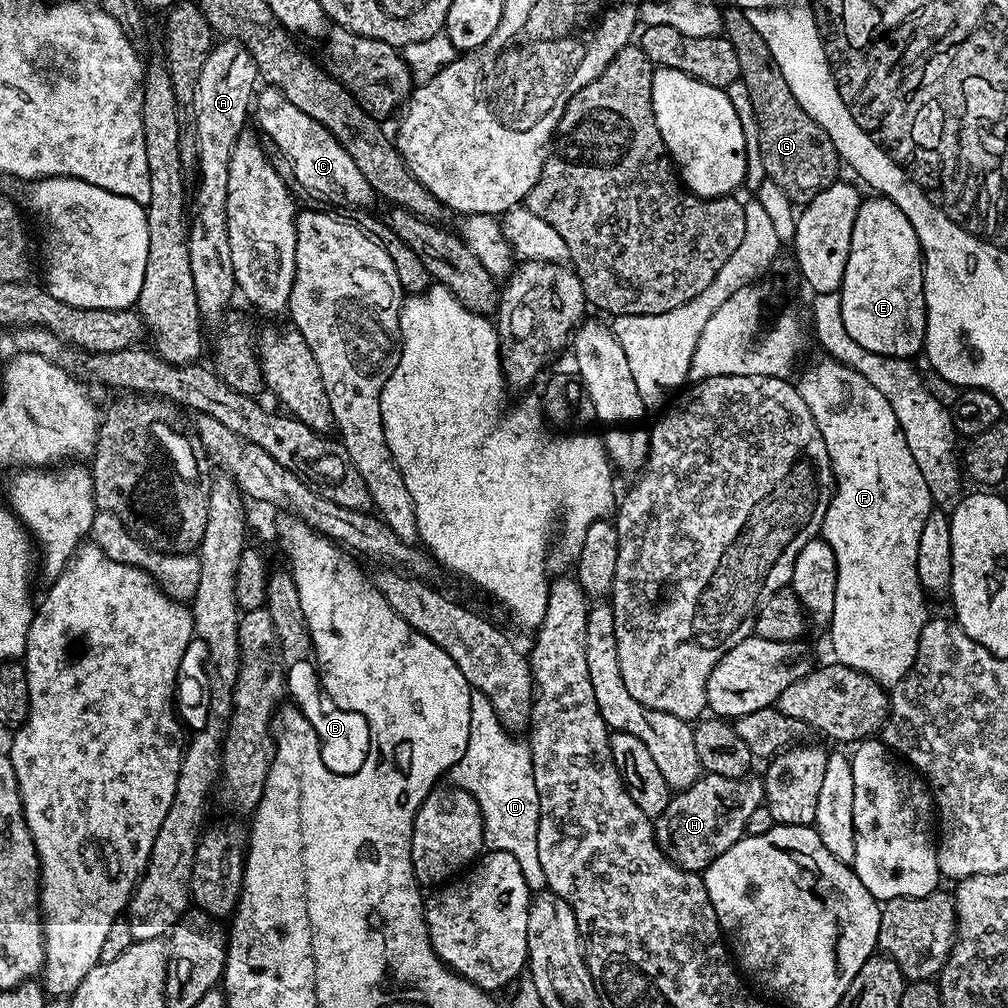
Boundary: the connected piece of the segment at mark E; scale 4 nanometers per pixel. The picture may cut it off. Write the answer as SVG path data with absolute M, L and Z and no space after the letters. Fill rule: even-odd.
M876 194L871 197L861 199L860 209L854 218L854 230L850 238L850 258L846 262L846 274L840 283L841 296L841 316L842 323L846 326L846 331L858 342L859 346L864 346L866 350L873 351L874 354L893 356L894 358L909 359L919 357L924 347L924 335L926 334L926 302L924 301L924 261L920 251L920 243L918 242L918 234L914 234L914 226L910 226L910 218L906 218L906 214L902 214L902 210L898 210L898 206L894 206L892 200L885 200L883 196Z

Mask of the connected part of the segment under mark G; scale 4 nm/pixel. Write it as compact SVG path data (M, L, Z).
M735 6L723 9L722 32L738 54L739 80L746 84L749 91L756 128L754 140L760 149L767 179L778 182L793 205L806 205L822 194L822 190L837 183L836 171L842 168L842 161L834 142L830 142L830 134L826 134L826 130L822 130L822 126L818 126L818 122L814 122L814 118L798 106L798 98L794 98L790 86L786 86L786 78L782 78L778 62L774 62L774 54L770 54L770 46L766 46L762 34L750 26L750 18L746 18L742 9Z

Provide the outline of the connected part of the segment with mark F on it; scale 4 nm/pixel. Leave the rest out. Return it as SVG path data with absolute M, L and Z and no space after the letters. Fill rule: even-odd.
M824 358L821 364L812 364L798 379L798 387L802 394L802 402L810 406L810 414L814 414L814 422L818 422L818 430L822 430L822 438L826 442L826 450L830 454L832 463L832 475L834 477L834 491L828 501L828 509L824 515L824 527L822 538L834 550L836 565L838 566L838 586L834 590L834 614L830 631L832 631L832 652L839 663L850 666L862 674L866 674L872 680L882 685L891 686L898 683L904 675L914 666L918 654L918 642L925 626L928 625L930 613L926 593L918 578L918 542L922 535L922 526L926 523L927 514L934 507L931 494L928 493L926 481L922 473L915 465L914 457L906 446L906 440L902 434L902 428L898 419L894 416L886 397L866 380L862 374L855 372L852 368L841 364L836 359Z

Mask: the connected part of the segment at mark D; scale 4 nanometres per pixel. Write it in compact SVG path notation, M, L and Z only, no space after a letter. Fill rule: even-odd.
M473 691L470 698L470 738L466 754L450 773L455 787L469 792L478 802L484 819L484 843L493 852L514 854L522 866L529 893L545 891L546 874L542 874L542 861L538 858L538 790L534 786L532 750L527 743L515 740L505 728L486 694Z

